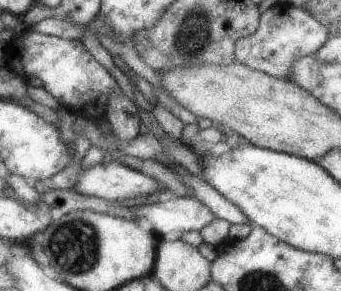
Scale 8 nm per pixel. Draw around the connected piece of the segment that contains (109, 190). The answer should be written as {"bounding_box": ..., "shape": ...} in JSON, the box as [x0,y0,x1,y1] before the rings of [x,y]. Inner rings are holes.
{"bounding_box":[73,161,159,200],"shape":[[[116,161],[80,170],[73,190],[104,200],[146,198],[159,190],[159,182]]]}

